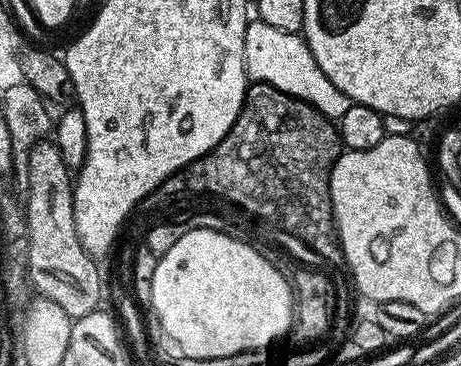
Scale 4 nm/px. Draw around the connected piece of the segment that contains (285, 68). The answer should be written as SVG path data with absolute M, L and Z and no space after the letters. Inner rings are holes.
M251 20L247 24L244 35L244 63L246 64L246 76L251 82L276 87L280 91L308 103L313 109L320 111L323 117L327 117L328 120L335 123L342 120L344 111L348 111L348 107L352 104L348 95L344 95L339 89L332 87L332 79L328 79L328 75L324 75L324 71L320 71L312 51L306 45L305 37L297 33L279 31L277 27L268 27L268 23L263 21Z

